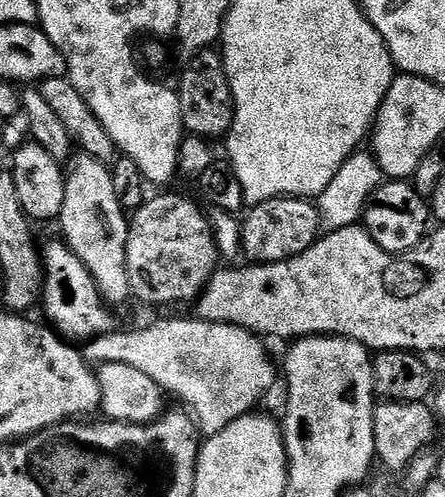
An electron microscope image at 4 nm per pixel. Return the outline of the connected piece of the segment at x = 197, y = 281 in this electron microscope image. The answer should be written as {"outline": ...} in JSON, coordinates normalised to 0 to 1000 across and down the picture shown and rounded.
{"outline":[[[384,384],[360,386],[360,396],[326,406],[290,445],[290,569],[297,592],[330,614],[411,614],[445,600],[497,525],[467,431],[447,423],[443,406],[375,386]]]}

